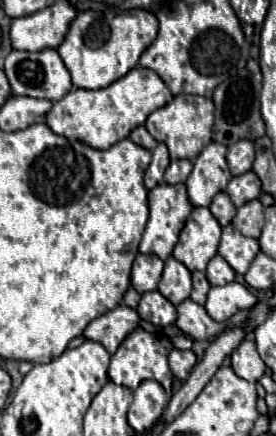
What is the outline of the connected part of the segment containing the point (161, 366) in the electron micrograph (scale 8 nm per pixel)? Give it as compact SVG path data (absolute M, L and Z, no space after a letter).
M139 328L135 332L131 332L127 336L127 340L123 340L119 350L111 356L109 378L115 384L125 386L129 390L135 390L139 386L139 382L143 382L143 380L157 380L167 392L171 392L173 374L171 374L169 364L167 364L169 352L171 352L171 340L163 332L147 332L147 330Z

